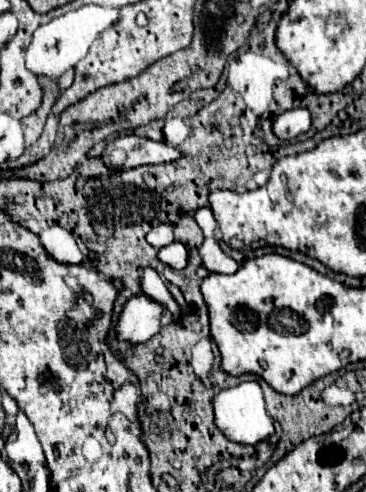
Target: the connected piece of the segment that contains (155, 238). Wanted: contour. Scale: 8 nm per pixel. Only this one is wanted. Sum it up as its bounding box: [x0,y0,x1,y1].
[145,224,173,248]

